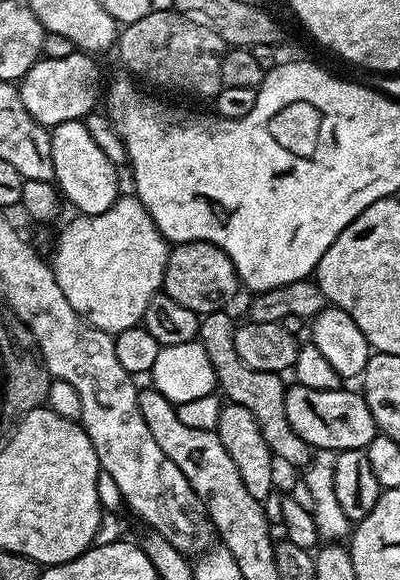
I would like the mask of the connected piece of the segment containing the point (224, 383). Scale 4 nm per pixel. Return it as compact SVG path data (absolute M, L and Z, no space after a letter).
M222 309L202 315L197 339L205 348L205 353L213 364L218 389L228 403L236 402L241 404L241 408L249 408L249 412L253 412L253 420L257 420L272 455L276 459L284 458L287 462L295 462L303 453L305 453L304 455L308 453L309 447L293 432L293 428L289 424L289 416L285 416L287 386L285 382L282 382L284 379L277 374L249 368L241 360L241 356L237 356L237 348L233 348L236 323L231 322L227 313L226 309Z

